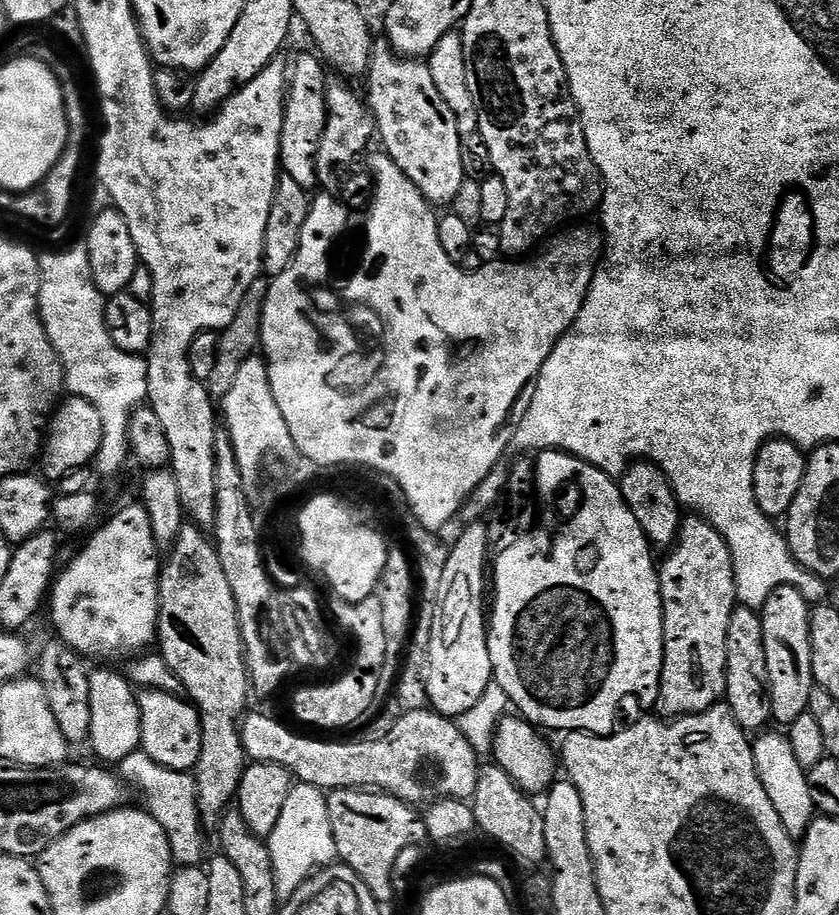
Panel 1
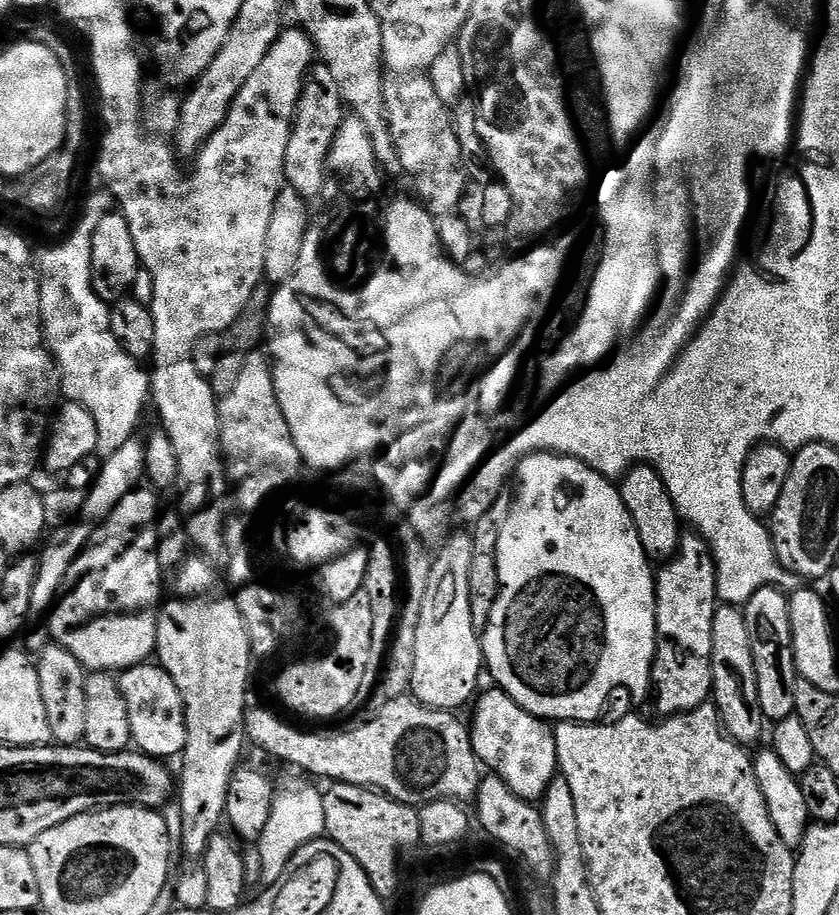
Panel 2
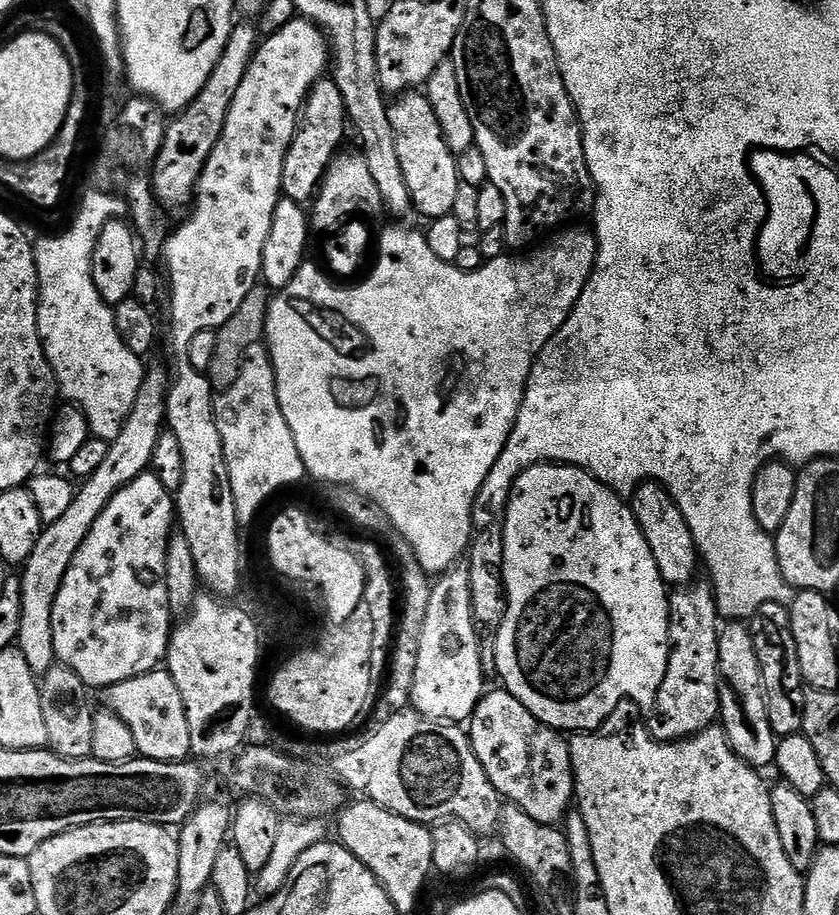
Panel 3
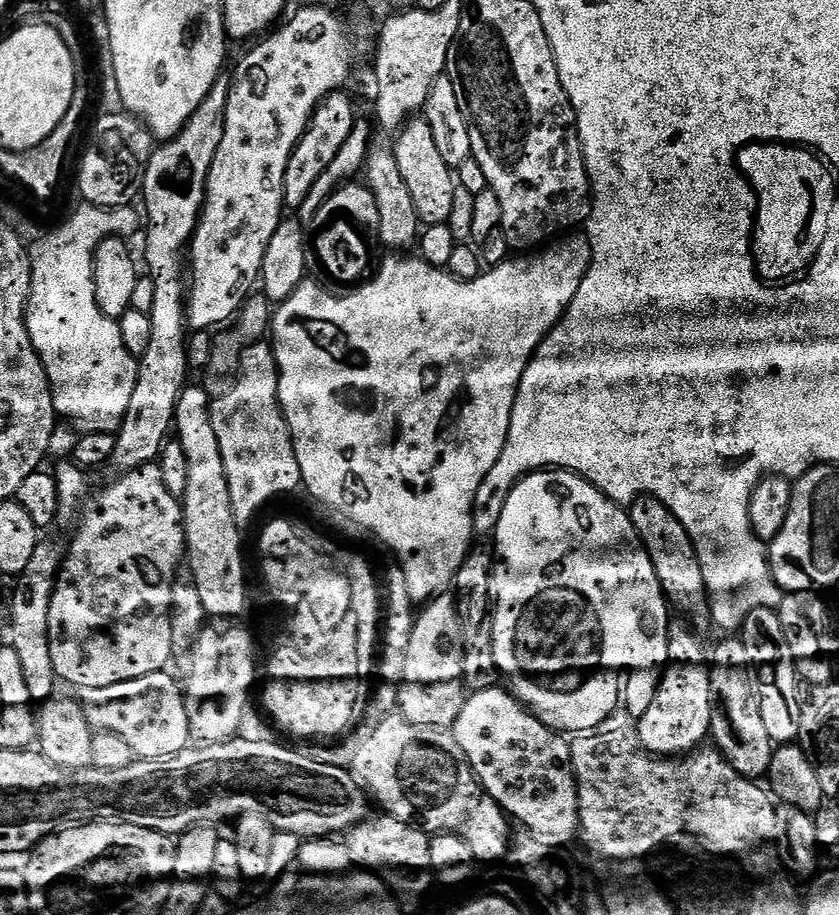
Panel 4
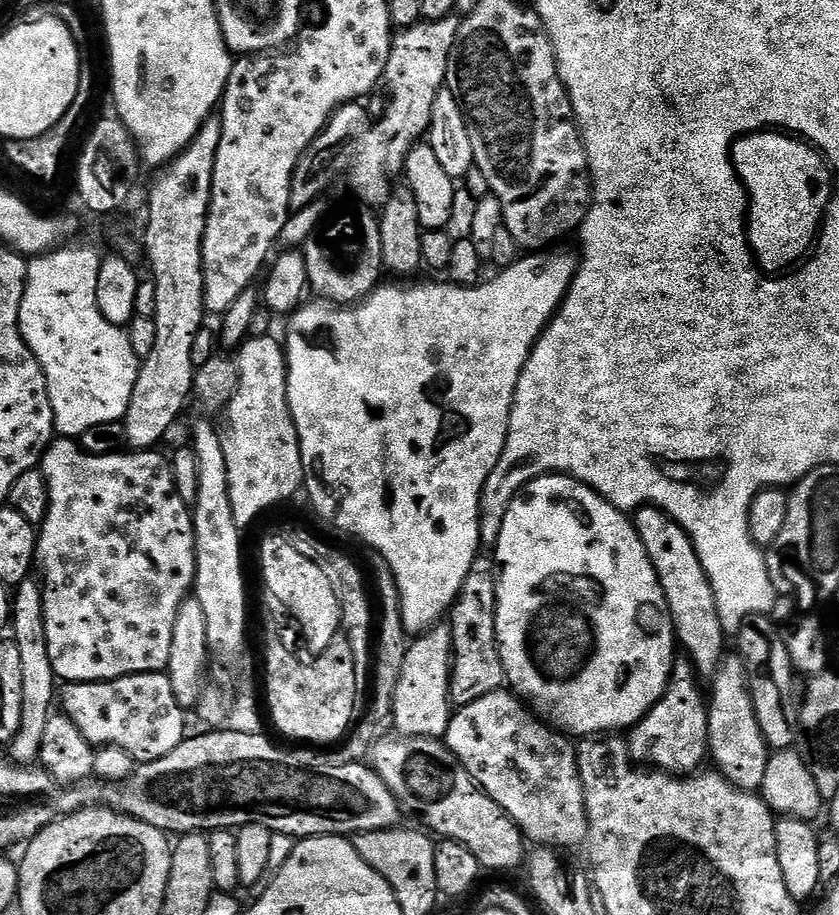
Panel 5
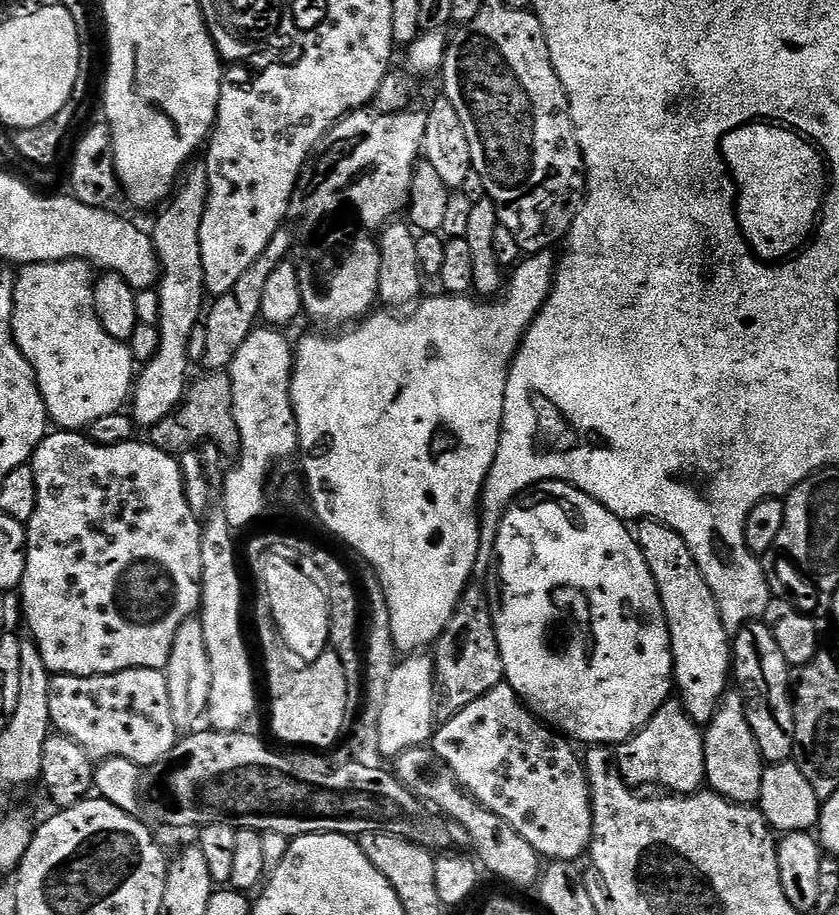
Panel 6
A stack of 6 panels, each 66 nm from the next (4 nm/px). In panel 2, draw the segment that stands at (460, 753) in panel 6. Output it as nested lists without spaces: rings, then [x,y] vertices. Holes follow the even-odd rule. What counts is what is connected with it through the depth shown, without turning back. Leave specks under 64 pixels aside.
[[[492,690],[488,701],[476,710],[476,722],[470,726],[476,759],[489,773],[495,774],[518,798],[540,802],[549,795],[558,780],[560,762],[553,725],[531,716],[506,693]]]

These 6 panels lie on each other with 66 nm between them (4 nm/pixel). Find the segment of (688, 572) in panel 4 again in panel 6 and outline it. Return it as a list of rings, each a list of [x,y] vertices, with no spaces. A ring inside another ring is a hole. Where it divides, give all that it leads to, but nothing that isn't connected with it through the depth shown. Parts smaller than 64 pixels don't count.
[[[642,520],[635,525],[634,535],[638,546],[642,550],[642,558],[646,558],[646,566],[650,566],[650,574],[654,574],[654,582],[658,586],[658,594],[662,602],[662,610],[666,614],[668,633],[672,639],[672,675],[674,688],[678,698],[683,701],[688,717],[694,723],[706,726],[714,718],[720,701],[729,691],[730,673],[732,672],[732,640],[730,633],[720,617],[720,607],[712,596],[710,586],[698,570],[694,562],[694,554],[690,554],[690,546],[670,526],[659,524],[657,520]]]

